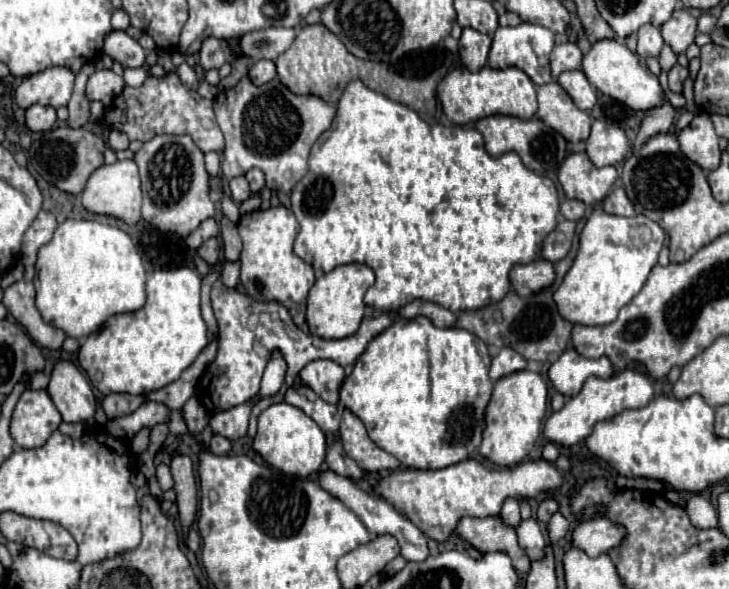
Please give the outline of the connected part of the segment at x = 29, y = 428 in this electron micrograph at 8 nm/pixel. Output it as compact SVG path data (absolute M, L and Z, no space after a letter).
M25 390L13 410L11 438L21 448L39 448L59 428L61 414L45 390Z

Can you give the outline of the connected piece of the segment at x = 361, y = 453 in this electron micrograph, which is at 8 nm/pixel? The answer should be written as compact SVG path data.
M341 410L339 436L345 448L345 454L353 458L365 472L385 474L399 468L399 462L389 452L375 446L375 442L367 436L363 422L349 410Z

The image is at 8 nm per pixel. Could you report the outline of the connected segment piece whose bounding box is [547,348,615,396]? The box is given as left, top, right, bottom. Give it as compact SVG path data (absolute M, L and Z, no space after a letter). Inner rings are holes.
M567 348L549 368L549 380L553 384L553 388L563 394L563 396L575 396L583 382L589 376L597 376L597 378L611 378L615 372L613 364L609 362L609 358L601 356L597 360L589 360L579 356L573 348Z

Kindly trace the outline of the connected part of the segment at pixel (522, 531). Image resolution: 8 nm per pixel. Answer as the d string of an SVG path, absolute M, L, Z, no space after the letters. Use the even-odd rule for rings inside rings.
M527 518L527 520L521 520L519 526L515 528L517 530L517 538L519 538L519 546L527 552L527 556L531 560L539 560L545 556L545 538L539 530L539 524L535 518Z

